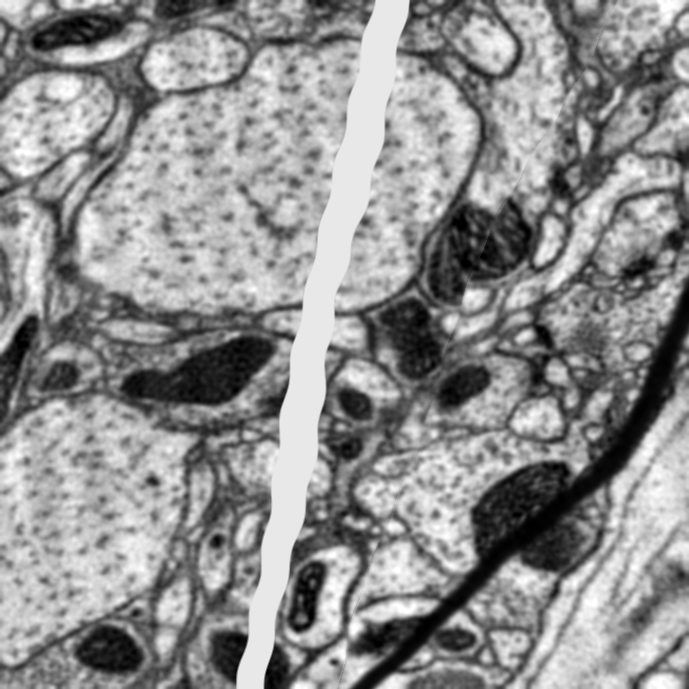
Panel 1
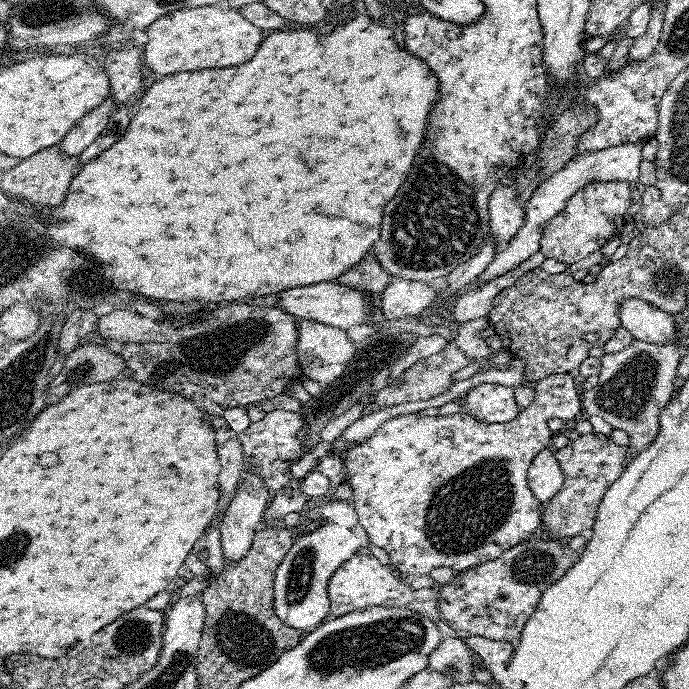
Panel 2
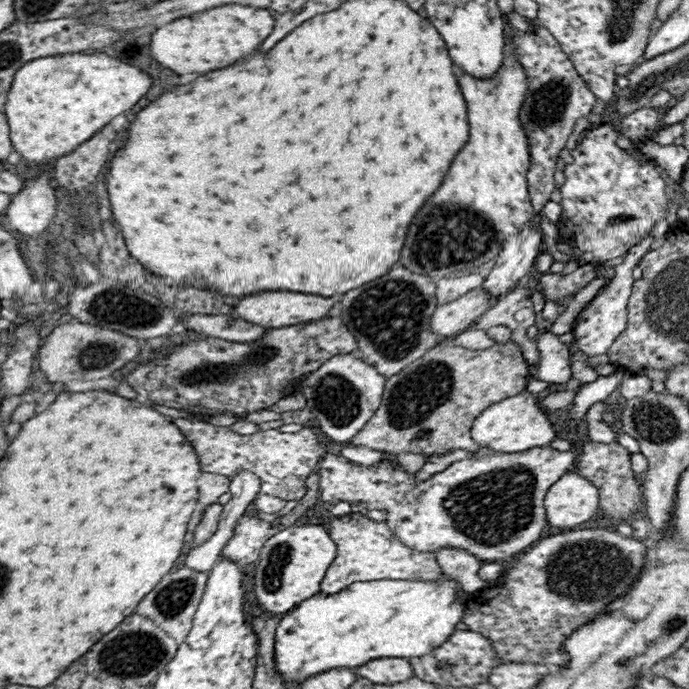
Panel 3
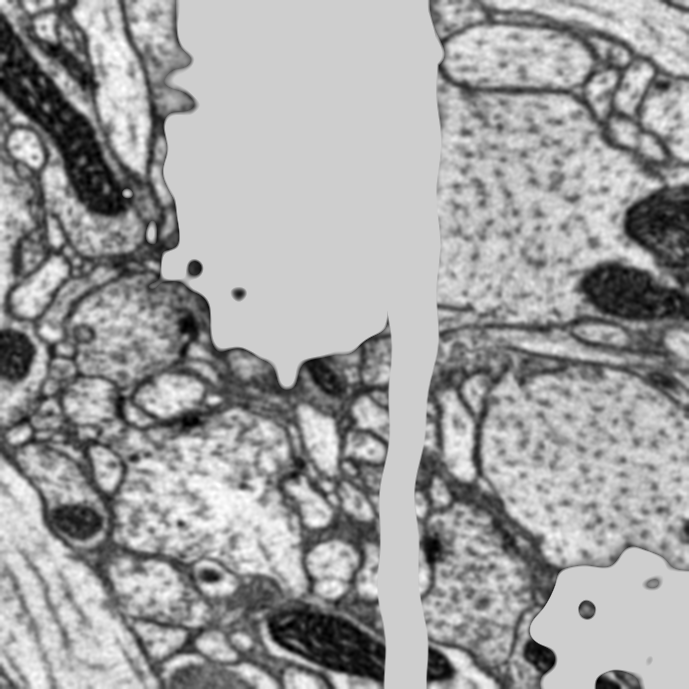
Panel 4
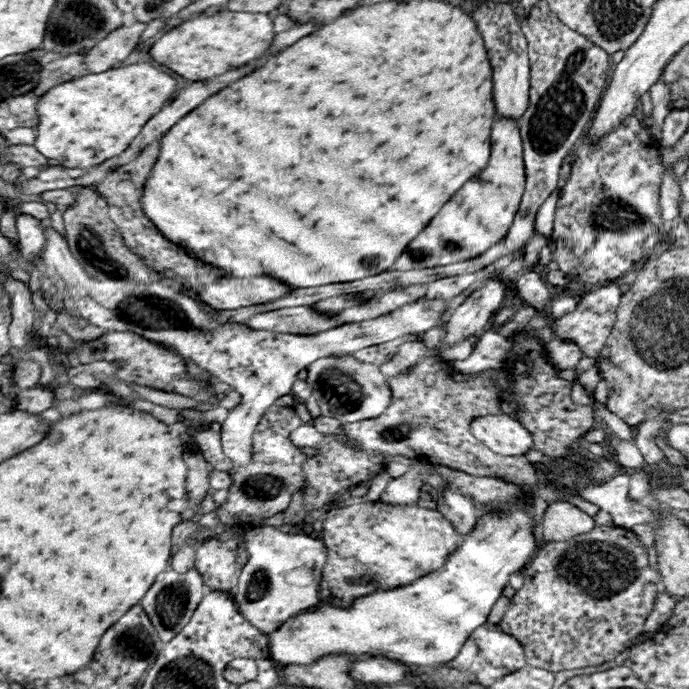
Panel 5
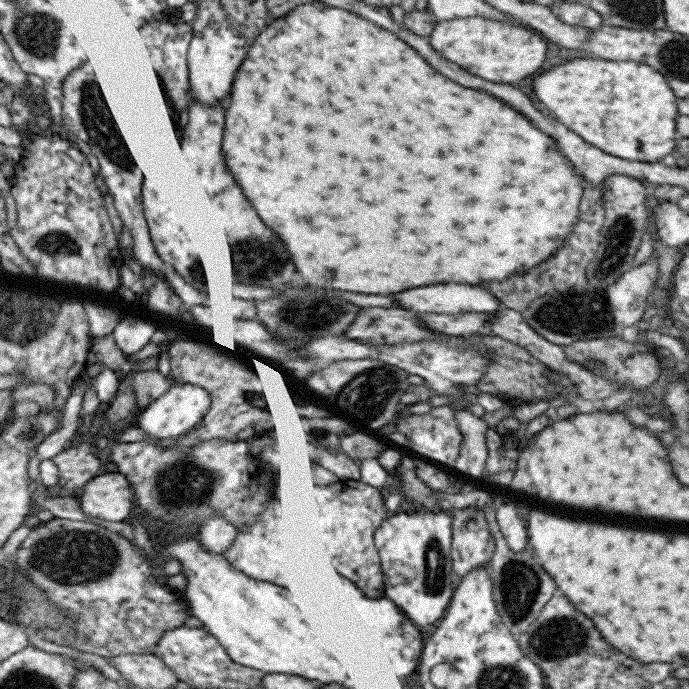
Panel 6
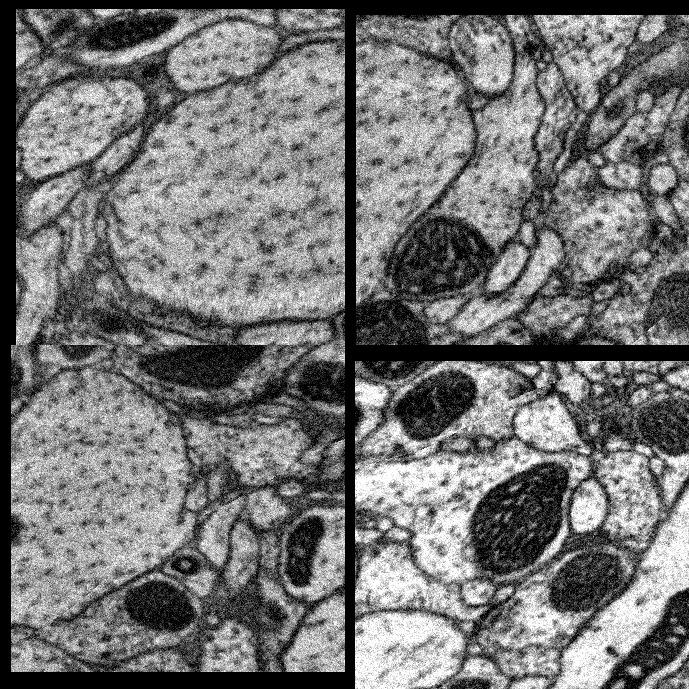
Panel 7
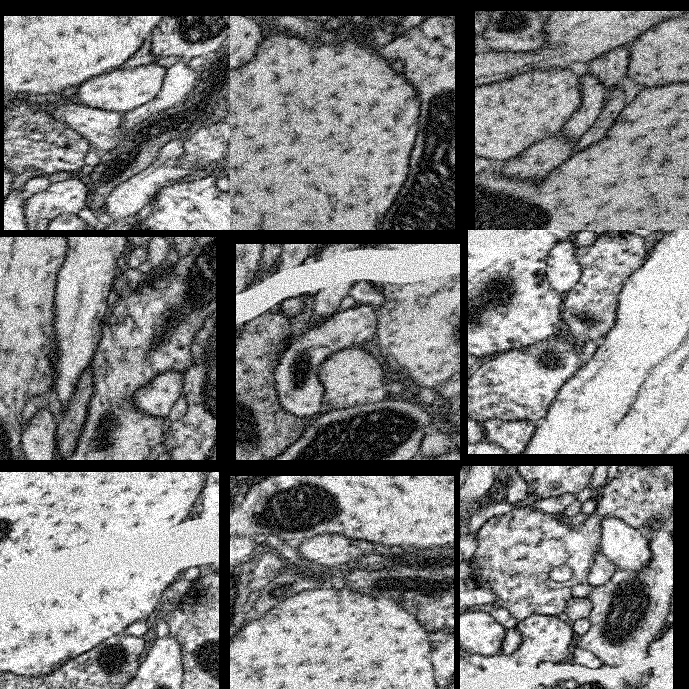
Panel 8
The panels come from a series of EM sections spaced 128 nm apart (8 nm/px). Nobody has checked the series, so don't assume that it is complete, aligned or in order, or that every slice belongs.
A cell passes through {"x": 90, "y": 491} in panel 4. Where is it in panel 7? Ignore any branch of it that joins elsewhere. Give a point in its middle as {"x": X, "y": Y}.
{"x": 634, "y": 507}

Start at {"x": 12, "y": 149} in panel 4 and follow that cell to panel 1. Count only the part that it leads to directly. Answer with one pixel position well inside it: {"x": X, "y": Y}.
{"x": 630, "y": 173}

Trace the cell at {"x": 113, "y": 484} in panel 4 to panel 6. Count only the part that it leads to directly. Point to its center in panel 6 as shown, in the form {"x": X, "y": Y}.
{"x": 106, "y": 497}

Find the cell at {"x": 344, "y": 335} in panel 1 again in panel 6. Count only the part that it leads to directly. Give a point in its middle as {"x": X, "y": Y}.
{"x": 456, "y": 298}

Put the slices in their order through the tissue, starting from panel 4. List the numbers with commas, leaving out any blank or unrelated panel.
4, 8, 2, 1, 7, 3, 6, 5

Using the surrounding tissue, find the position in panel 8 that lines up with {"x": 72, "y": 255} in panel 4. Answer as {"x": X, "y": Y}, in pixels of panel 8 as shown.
{"x": 580, "y": 495}

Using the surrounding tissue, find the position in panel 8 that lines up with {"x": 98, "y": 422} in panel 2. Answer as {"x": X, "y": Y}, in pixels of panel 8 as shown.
{"x": 308, "y": 636}

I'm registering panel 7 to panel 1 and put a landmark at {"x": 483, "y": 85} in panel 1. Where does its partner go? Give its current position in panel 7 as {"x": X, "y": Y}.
{"x": 479, "y": 89}

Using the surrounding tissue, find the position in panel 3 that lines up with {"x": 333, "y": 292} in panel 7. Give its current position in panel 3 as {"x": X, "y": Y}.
{"x": 341, "y": 267}

